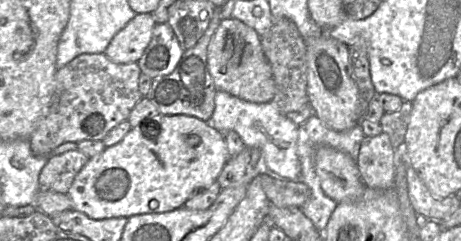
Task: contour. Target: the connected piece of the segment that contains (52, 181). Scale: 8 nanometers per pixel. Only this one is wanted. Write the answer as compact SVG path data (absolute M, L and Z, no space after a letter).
M79 150L50 156L39 175L39 190L68 194L75 177L89 159Z

